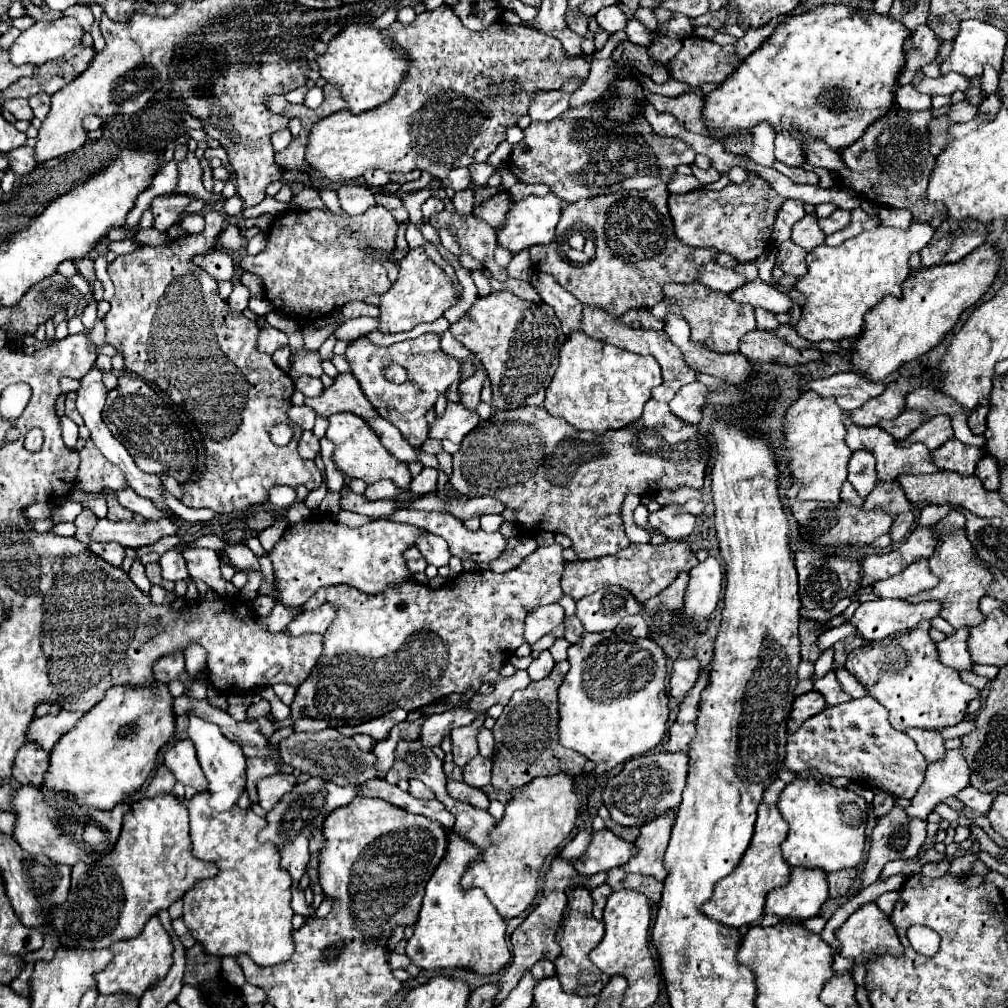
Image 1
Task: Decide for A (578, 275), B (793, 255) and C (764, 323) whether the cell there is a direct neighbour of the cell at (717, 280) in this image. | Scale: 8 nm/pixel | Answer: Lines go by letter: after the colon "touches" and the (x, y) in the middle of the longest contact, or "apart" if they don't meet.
A: touches (701, 267)
B: apart
C: apart

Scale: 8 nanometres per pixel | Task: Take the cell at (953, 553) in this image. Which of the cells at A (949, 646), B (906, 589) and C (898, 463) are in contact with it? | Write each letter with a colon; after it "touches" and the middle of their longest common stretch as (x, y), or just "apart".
A: touches (962, 628)
B: touches (927, 588)
C: apart

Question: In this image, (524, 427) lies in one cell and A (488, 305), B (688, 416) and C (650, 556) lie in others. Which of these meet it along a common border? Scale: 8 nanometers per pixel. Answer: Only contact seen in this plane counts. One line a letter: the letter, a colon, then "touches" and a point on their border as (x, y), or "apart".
A: touches (517, 407)
B: touches (679, 418)
C: touches (605, 555)

